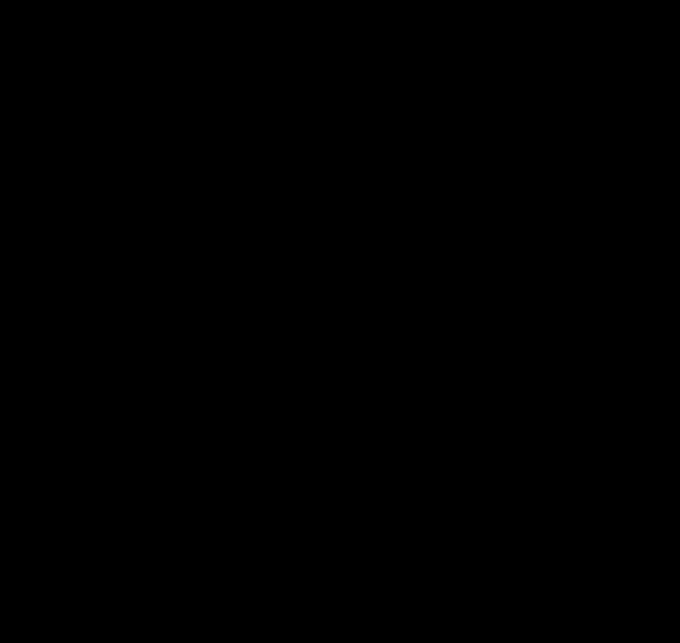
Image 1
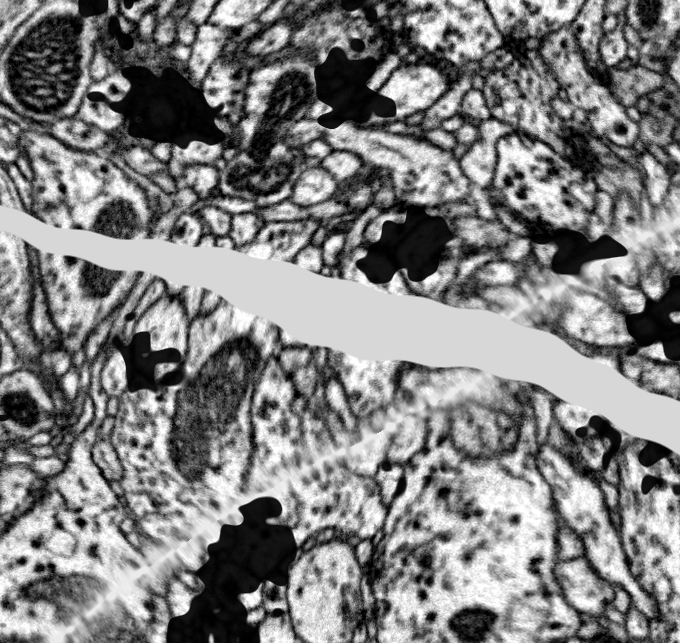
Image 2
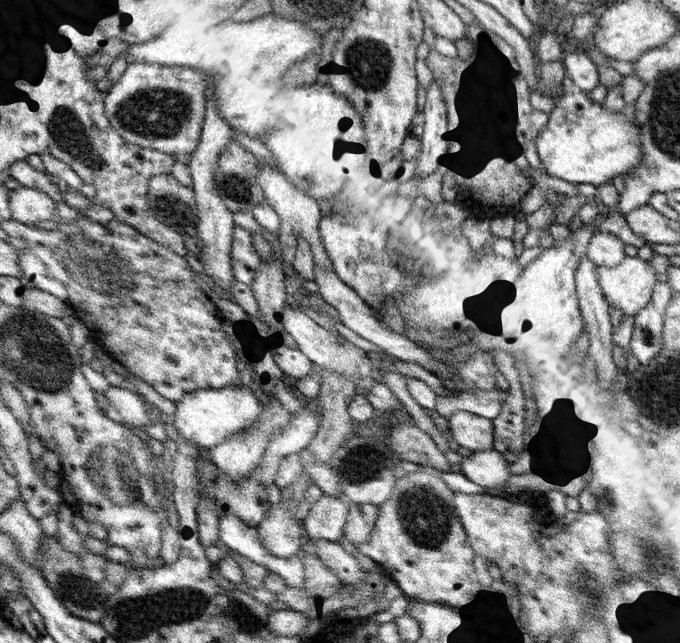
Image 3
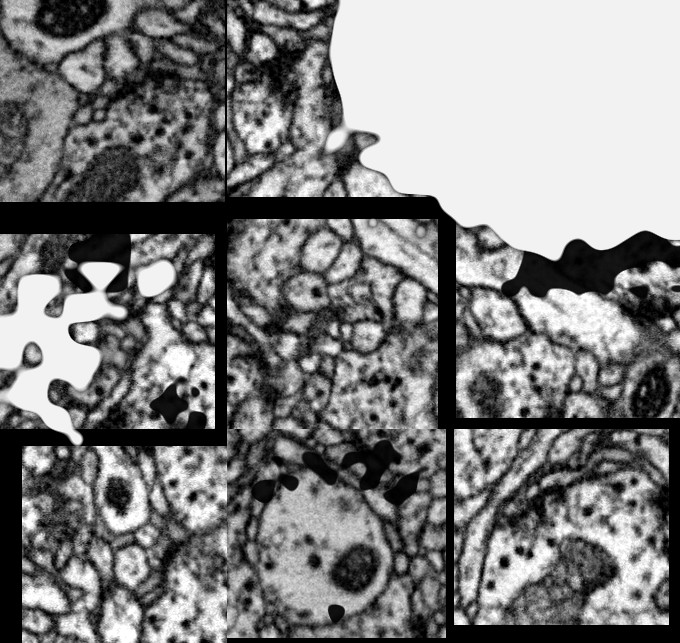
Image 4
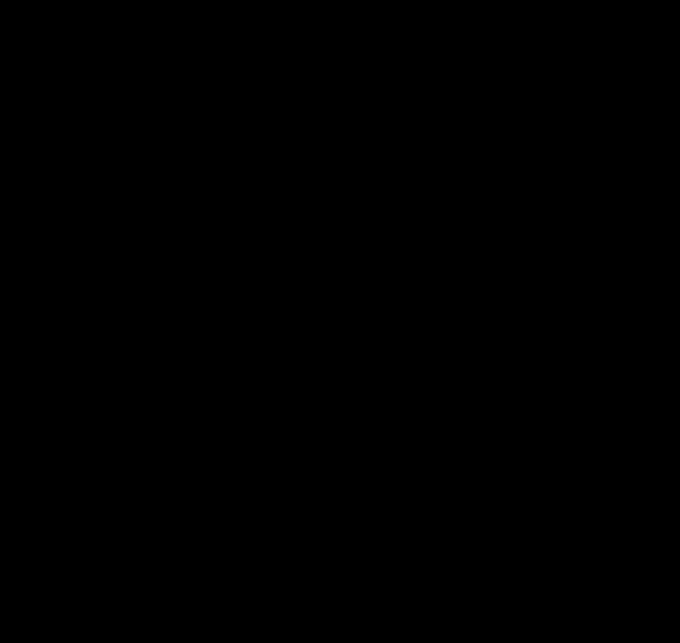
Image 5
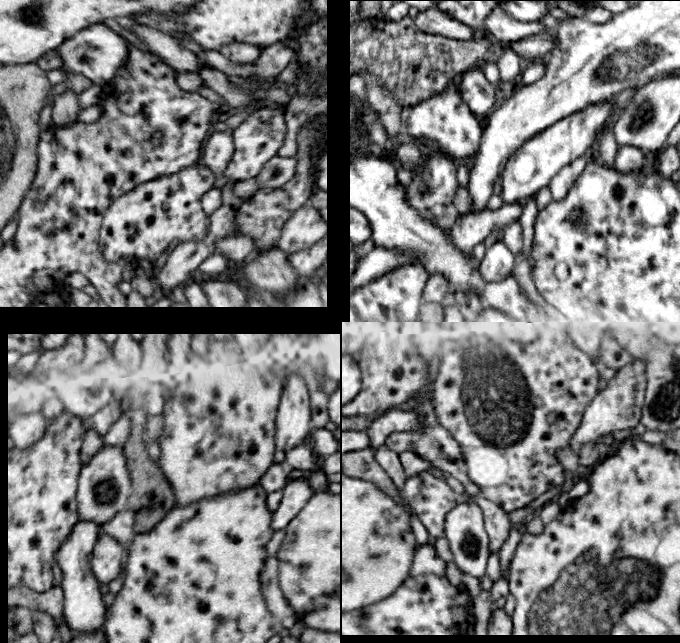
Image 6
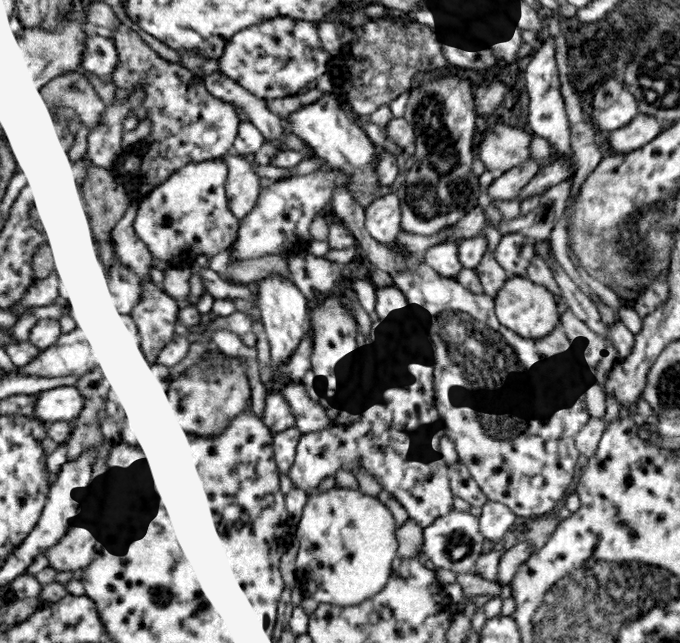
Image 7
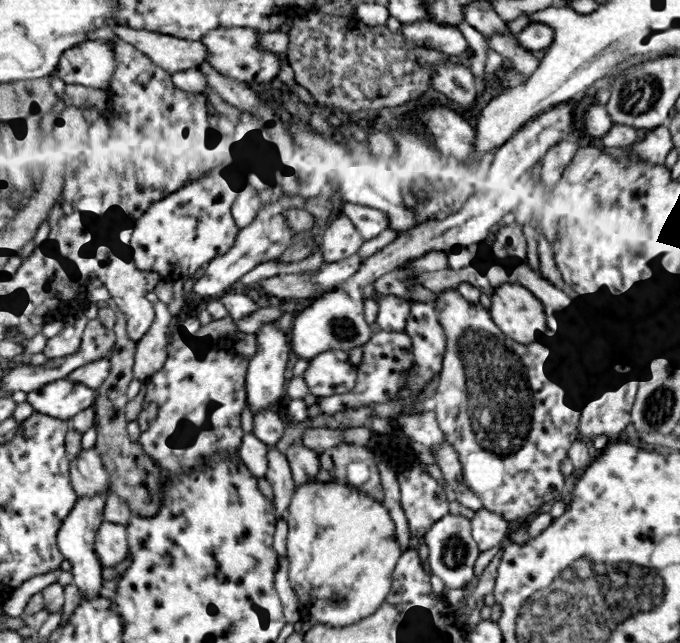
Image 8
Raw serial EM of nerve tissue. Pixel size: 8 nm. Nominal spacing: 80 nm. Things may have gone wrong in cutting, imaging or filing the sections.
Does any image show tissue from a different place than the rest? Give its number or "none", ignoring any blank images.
3

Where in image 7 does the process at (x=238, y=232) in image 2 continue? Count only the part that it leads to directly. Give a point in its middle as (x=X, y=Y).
(x=443, y=257)

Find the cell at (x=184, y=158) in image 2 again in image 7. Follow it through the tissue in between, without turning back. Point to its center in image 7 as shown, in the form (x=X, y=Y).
(x=503, y=149)

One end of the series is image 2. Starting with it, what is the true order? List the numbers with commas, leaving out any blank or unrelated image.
2, 7, 8, 6, 4

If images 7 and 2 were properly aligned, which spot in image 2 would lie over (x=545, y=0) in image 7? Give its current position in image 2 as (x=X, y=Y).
(x=167, y=5)

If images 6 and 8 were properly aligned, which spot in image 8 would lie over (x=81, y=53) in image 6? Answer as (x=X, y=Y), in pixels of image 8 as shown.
(x=86, y=66)

